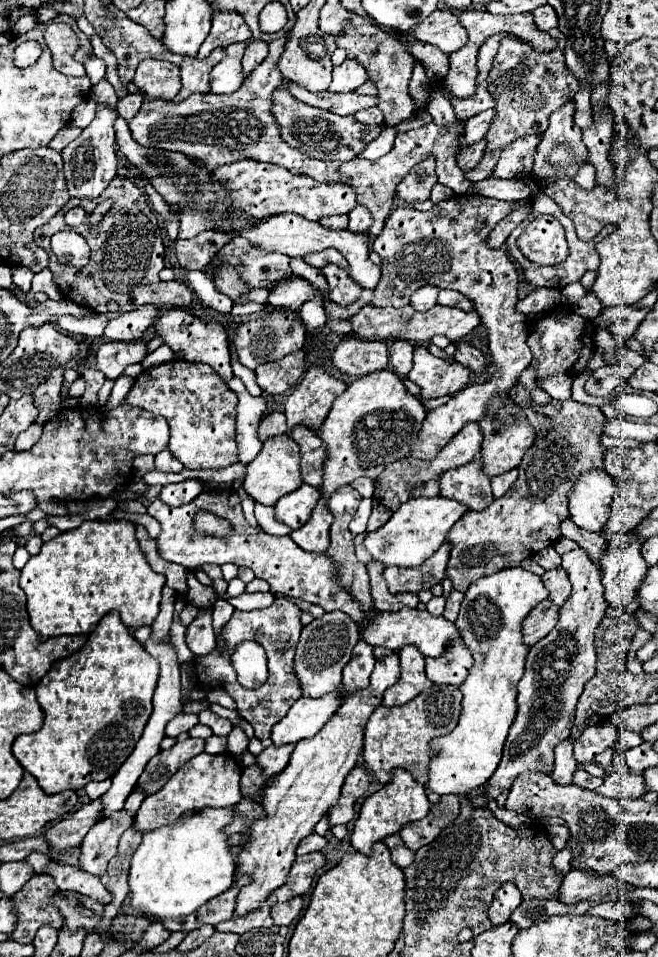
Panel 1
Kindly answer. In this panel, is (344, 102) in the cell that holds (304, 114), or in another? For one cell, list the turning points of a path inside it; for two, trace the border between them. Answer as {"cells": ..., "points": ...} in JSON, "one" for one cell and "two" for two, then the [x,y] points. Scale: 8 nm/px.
{"cells":"two","points":[[289,82],[290,93],[298,101],[303,101],[318,109],[331,111],[342,117],[354,116]]}

